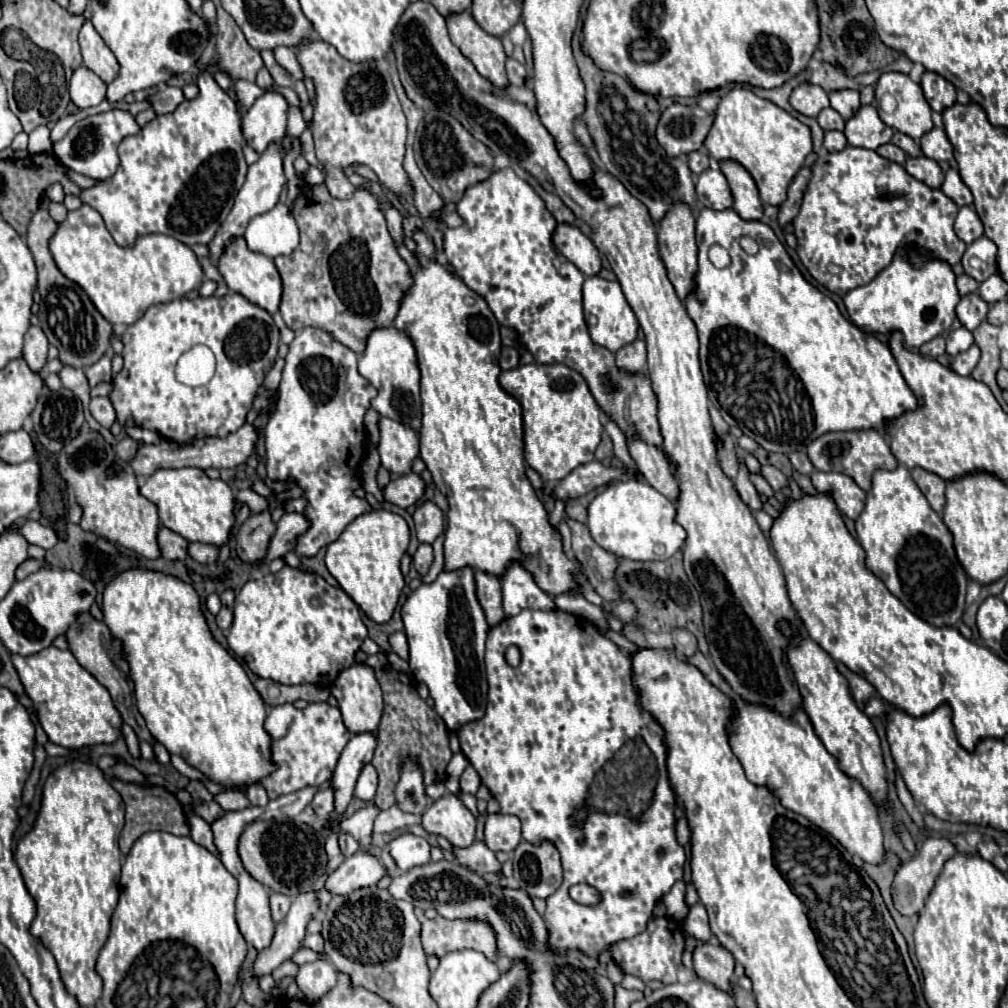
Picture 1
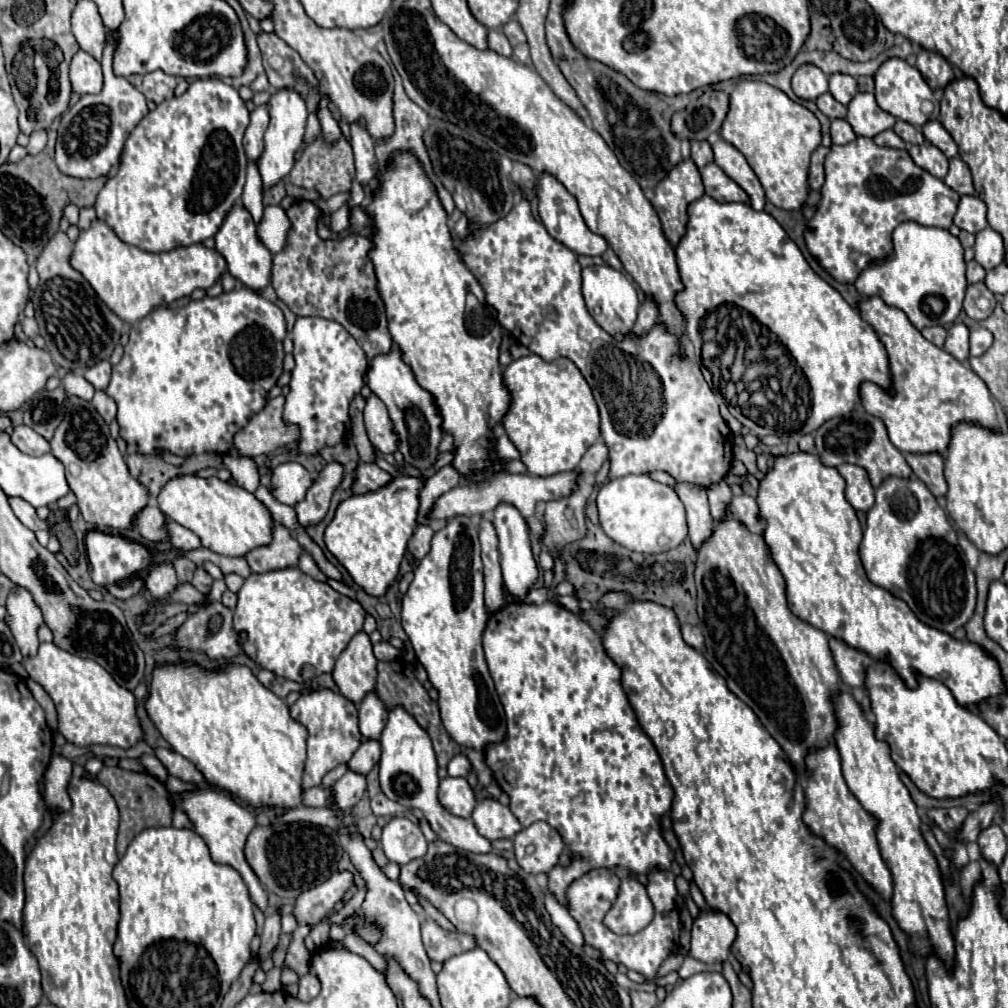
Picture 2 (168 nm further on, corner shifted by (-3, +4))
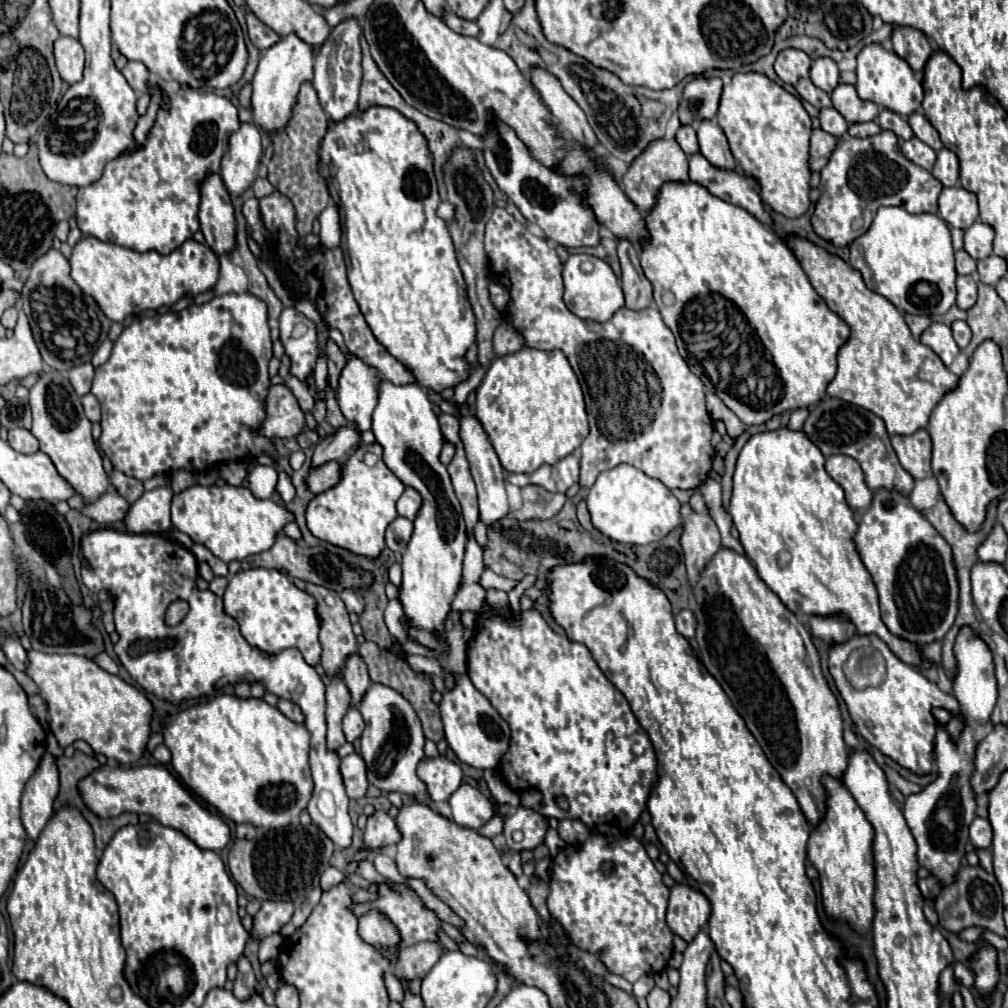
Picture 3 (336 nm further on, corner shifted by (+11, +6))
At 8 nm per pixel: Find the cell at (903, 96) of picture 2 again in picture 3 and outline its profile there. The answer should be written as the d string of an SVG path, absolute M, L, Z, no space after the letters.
M879 43L865 45L861 49L861 53L857 55L857 83L855 83L855 87L857 87L857 93L861 99L869 99L885 109L897 111L903 117L921 109L923 87L917 81L913 69L895 51L885 51L883 45L879 45Z

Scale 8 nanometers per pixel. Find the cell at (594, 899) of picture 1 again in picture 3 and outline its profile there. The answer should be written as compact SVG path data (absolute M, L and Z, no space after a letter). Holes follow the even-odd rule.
M591 833L581 845L565 845L553 857L553 875L549 887L551 893L547 897L547 907L553 919L563 925L575 947L597 953L611 973L635 983L641 975L653 975L667 969L667 963L673 955L673 931L665 923L669 889L663 885L661 873L655 869L639 839L631 835L623 835L621 839L605 839L605 835ZM603 861L611 861L615 865L609 875L601 873Z

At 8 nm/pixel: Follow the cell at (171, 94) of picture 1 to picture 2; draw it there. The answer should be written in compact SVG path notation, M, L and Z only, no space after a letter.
M153 71L153 73L147 73L143 77L143 85L141 85L141 93L153 101L153 103L163 103L167 99L173 97L173 91L175 91L175 85L177 85L177 79L173 75L167 75L163 71Z

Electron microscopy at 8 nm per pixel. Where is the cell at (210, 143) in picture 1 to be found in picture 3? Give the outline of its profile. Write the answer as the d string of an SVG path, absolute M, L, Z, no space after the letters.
M181 87L175 95L169 95L171 109L159 111L155 125L147 137L147 143L135 151L123 153L121 157L107 163L103 177L77 193L77 227L83 235L91 235L99 241L115 243L139 253L157 251L169 255L185 239L199 231L199 183L219 171L221 157L229 149L229 135L241 127L237 107L215 93L201 93L191 87Z

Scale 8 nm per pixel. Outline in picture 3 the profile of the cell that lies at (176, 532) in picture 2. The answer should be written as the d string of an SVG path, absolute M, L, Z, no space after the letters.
M157 487L153 491L145 491L141 499L129 505L129 511L125 513L125 527L131 533L161 533L169 535L187 549L193 545L193 541L173 529L171 517L169 517L169 507L173 499L173 489L171 487Z

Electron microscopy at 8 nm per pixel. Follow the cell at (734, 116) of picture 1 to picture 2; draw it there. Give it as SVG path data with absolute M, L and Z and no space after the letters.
M741 81L731 97L721 139L737 147L757 173L767 199L781 209L799 209L809 193L809 157L821 143L821 125L803 105L763 81Z

